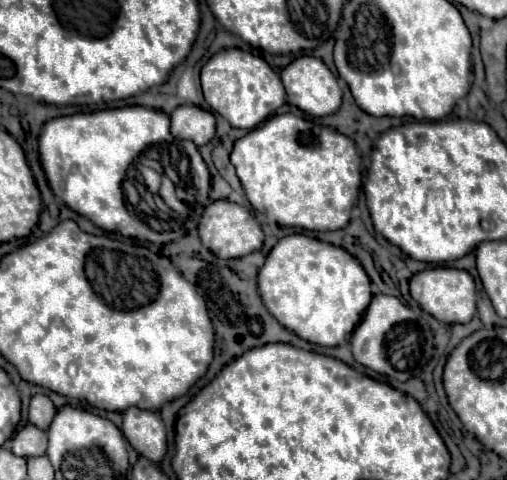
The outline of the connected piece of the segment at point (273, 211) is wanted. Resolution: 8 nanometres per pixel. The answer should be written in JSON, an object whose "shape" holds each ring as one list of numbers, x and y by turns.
{"shape":[[293,114,271,116,237,140,231,160,251,207,289,228,317,232,343,228,361,191,363,169,355,142]]}

